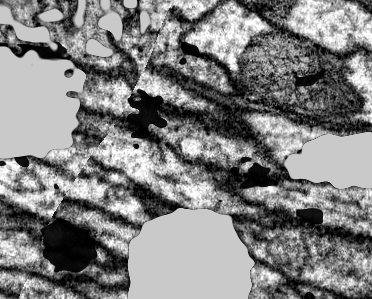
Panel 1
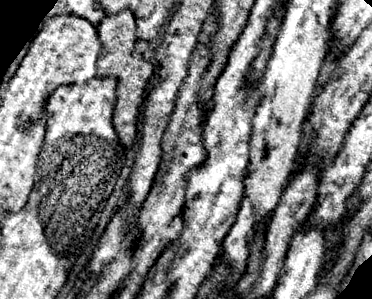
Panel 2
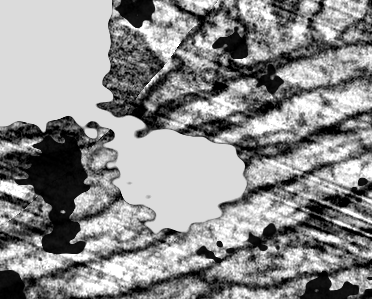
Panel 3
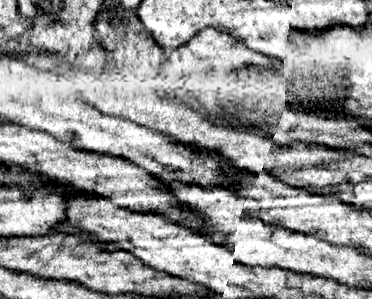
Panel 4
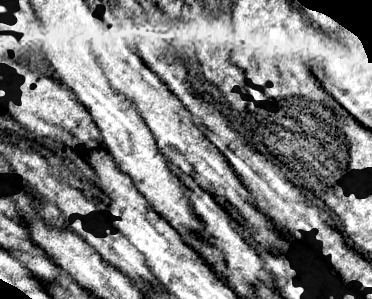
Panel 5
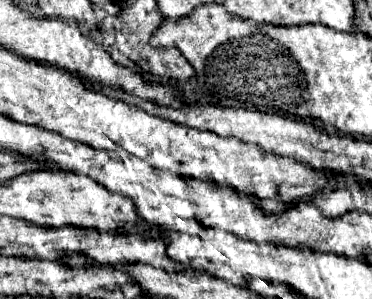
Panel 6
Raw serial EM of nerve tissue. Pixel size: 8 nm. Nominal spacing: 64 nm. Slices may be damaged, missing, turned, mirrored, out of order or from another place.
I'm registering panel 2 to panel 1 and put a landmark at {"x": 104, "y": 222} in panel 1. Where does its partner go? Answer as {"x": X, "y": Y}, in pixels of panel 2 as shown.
{"x": 306, "y": 133}

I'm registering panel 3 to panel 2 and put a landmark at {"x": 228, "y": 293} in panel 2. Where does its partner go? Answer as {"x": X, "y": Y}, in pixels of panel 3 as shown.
{"x": 87, "y": 288}

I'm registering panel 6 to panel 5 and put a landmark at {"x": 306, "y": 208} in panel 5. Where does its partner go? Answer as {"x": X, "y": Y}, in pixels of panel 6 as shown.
{"x": 298, "y": 131}

